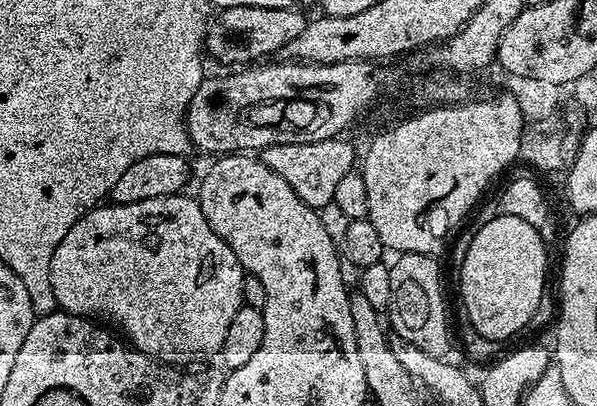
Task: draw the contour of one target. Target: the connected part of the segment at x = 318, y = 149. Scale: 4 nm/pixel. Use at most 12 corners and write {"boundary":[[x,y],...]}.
{"boundary":[[337,137],[258,158],[306,206],[332,202],[358,151]]}

